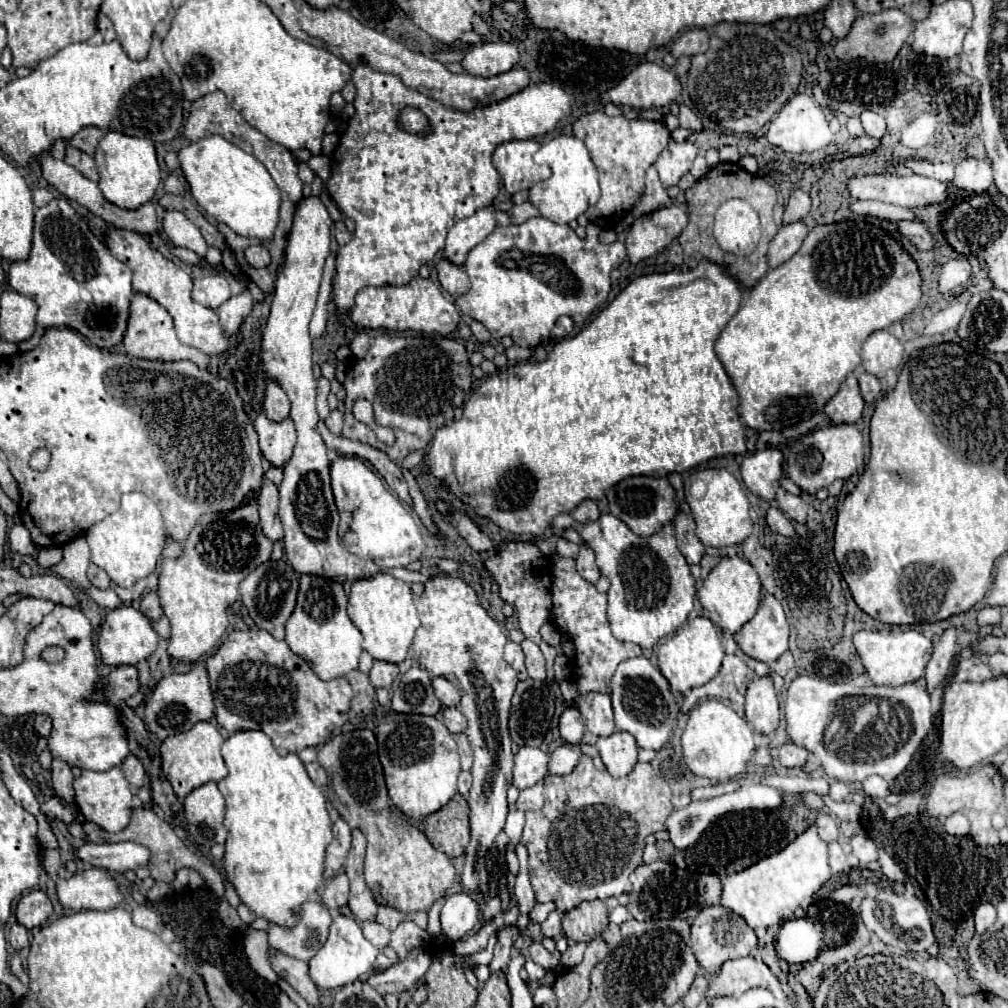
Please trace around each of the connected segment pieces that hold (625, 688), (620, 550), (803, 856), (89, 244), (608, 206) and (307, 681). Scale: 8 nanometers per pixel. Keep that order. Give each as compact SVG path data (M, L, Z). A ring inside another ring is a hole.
M633 657L623 661L611 677L611 697L613 697L613 711L615 711L615 725L619 731L633 733L637 745L643 749L659 751L677 721L679 707L673 699L667 679L661 671L647 659L647 657Z
M605 513L595 523L575 523L575 531L595 551L597 567L611 581L607 617L617 639L637 643L642 650L652 649L665 635L687 623L687 615L693 611L695 579L677 549L671 523L665 523L651 537L639 537L621 519Z
M811 825L783 851L765 857L739 873L723 877L721 905L741 915L751 929L767 929L798 918L800 914L805 915L807 902L808 907L814 903L813 895L829 879L831 869L827 863L827 843L817 835L817 825Z
M65 197L51 199L45 207L35 211L29 259L13 261L7 281L13 291L37 303L39 327L77 329L101 349L111 349L121 343L133 297L131 269L109 253L105 243L89 231L87 223Z
M603 111L581 115L573 123L573 135L585 143L593 159L593 165L599 171L601 197L593 207L585 211L585 217L601 227L603 227L603 217L611 217L617 211L625 211L635 203L635 199L643 191L645 171L657 161L659 153L665 149L671 137L669 129L663 123L645 121L645 119L627 119L625 115L607 117Z
M235 629L227 635L215 655L207 659L207 671L215 697L215 717L229 733L237 729L261 729L267 733L275 749L285 753L299 753L305 747L317 747L325 743L333 729L339 729L347 721L353 689L345 677L333 681L321 681L309 663L295 655L285 641L277 641L263 629Z

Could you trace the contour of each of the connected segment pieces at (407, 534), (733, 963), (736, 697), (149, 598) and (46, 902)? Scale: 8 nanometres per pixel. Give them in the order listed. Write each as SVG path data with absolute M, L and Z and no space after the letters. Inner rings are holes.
M339 455L331 461L331 489L341 515L339 539L345 549L357 557L371 559L379 569L405 567L423 555L425 543L415 519L399 497L385 487L381 475L367 467L363 459Z
M753 957L725 961L719 973L715 975L713 983L709 985L707 995L709 997L719 997L719 995L737 997L751 987L763 987L763 989L773 991L777 997L783 997L783 989L777 977L761 959L753 959Z
M725 655L721 671L705 685L691 691L691 707L703 697L729 699L733 705L741 707L749 681L755 677L753 669L745 665L737 655ZM695 701L695 703L693 703Z
M149 591L149 593L143 595L143 599L141 599L141 611L149 619L153 619L153 621L157 621L163 615L163 609L161 609L159 597L157 597L157 591Z
M39 889L25 893L15 909L17 923L27 929L33 929L33 927L39 927L41 923L45 923L51 913L53 913L51 899L47 897L45 891L39 891Z

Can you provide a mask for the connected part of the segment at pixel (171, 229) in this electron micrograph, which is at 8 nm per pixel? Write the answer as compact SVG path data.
M165 211L163 215L163 231L175 247L187 247L195 251L199 257L205 257L207 243L201 231L179 211Z

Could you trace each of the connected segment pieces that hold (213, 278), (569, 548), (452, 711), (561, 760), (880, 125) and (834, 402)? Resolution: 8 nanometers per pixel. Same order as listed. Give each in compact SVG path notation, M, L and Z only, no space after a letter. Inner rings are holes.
M207 275L193 281L191 297L195 303L201 303L209 309L217 309L231 297L231 287L223 275Z
M559 537L559 541L557 541L557 553L559 553L561 557L571 557L571 559L575 559L577 553L579 553L579 545L577 545L577 543L571 543L571 541L563 539L563 537Z
M445 707L443 709L443 723L451 733L461 733L467 729L467 719L459 713L457 707Z
M561 745L557 747L551 757L549 757L549 773L551 775L567 775L575 769L577 761L579 761L579 747L573 745Z
M863 111L861 113L861 123L865 129L867 137L875 137L881 139L885 135L885 119L873 111Z
M851 373L839 393L825 405L823 413L833 421L833 423L855 423L861 419L863 415L863 397L859 393L859 385L857 385L857 377L855 373Z

